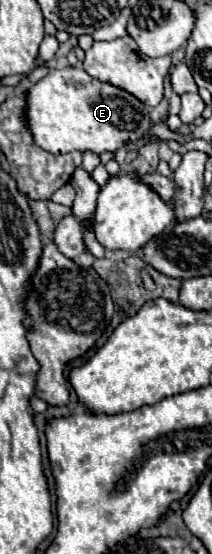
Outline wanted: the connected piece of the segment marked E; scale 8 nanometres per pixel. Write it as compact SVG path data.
M76 67L50 69L44 79L28 89L26 119L30 123L34 141L50 153L114 153L124 145L142 139L152 125L148 107L134 95L118 87L110 87L108 83L98 83L84 69Z

